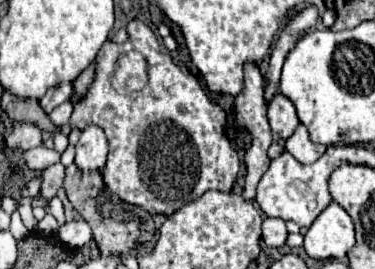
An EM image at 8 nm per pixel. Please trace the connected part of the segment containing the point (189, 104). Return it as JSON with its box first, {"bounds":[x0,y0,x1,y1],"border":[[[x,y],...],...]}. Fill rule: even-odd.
{"bounds":[70,20,240,216],"border":[[[130,20],[126,24],[126,32],[128,32],[128,40],[124,44],[106,42],[100,48],[100,52],[94,60],[94,66],[96,66],[94,80],[92,80],[90,88],[86,90],[86,94],[74,102],[74,112],[70,118],[70,126],[76,126],[80,130],[88,124],[98,124],[106,132],[106,138],[110,142],[108,162],[102,172],[106,186],[120,200],[136,204],[150,214],[164,214],[164,216],[174,214],[176,210],[180,210],[182,206],[186,206],[188,202],[196,200],[196,198],[200,198],[208,190],[230,192],[232,184],[238,176],[238,170],[240,170],[240,156],[234,150],[234,146],[226,134],[224,108],[220,104],[214,104],[206,96],[204,88],[192,74],[188,74],[188,76],[182,74],[180,68],[172,62],[172,58],[168,54],[160,52],[156,34],[144,22]],[[130,50],[142,52],[150,66],[148,84],[136,96],[118,94],[110,88],[110,82],[108,82],[108,76],[112,74],[114,64],[116,64],[116,56],[122,52],[130,52]]]}

